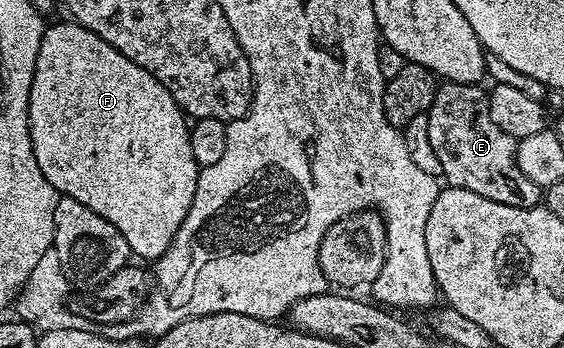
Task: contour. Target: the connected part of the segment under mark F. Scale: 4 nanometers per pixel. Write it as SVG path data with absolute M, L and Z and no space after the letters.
M73 19L66 20L59 21L56 25L48 24L44 28L41 51L37 51L33 83L29 91L27 126L31 136L33 155L37 159L37 167L41 175L45 175L47 182L55 188L56 194L77 199L77 203L85 203L89 211L97 211L101 219L109 219L109 223L113 223L113 227L117 227L117 231L125 235L125 243L129 243L131 252L136 258L144 257L148 263L154 263L167 250L173 235L177 235L177 227L181 227L193 203L193 195L197 191L197 179L201 166L197 163L197 159L193 159L193 146L189 143L188 118L173 99L173 95L169 95L169 91L161 83L157 83L157 79L153 79L153 75L145 71L145 67L137 67L133 59L125 59L125 55L121 55L117 47L109 47L109 43L101 39L101 35L93 35L93 31L89 31Z

